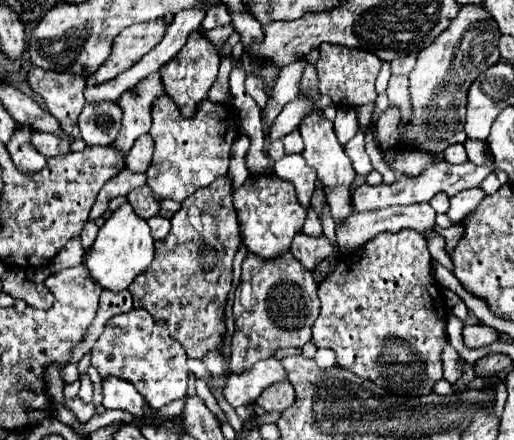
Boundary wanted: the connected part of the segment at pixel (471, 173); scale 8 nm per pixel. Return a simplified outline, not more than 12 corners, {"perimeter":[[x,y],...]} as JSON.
{"perimeter":[[437,162],[395,184],[351,192],[353,212],[425,204],[475,188],[491,170]]}

